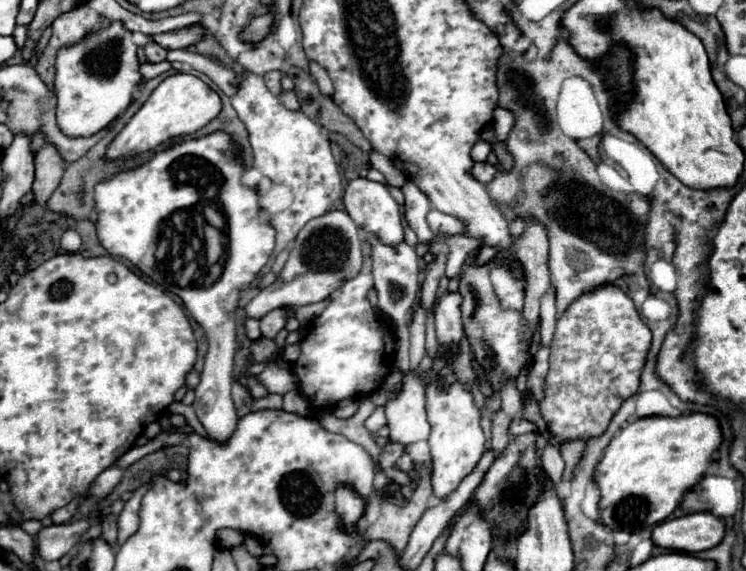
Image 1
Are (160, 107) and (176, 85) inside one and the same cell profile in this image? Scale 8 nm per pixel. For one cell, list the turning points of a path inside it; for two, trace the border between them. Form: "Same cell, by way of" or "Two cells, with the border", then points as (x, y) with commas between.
Same cell, by way of (172, 99)

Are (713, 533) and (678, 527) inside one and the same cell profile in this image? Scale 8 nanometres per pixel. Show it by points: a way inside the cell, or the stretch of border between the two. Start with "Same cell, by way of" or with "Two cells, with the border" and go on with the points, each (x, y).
Same cell, by way of (700, 521)

